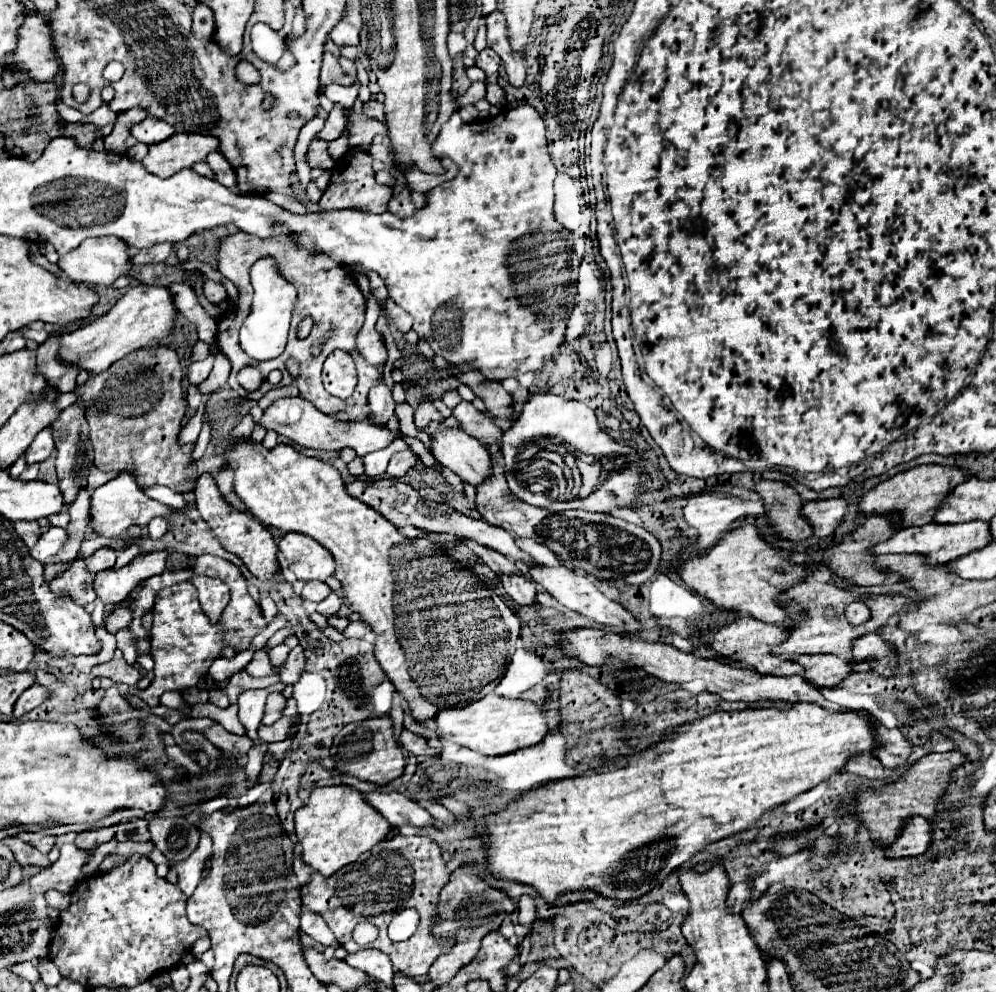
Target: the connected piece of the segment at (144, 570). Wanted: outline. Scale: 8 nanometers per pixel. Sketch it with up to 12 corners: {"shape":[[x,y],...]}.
{"shape":[[167,551],[95,575],[97,597],[117,607],[141,581],[165,571]]}

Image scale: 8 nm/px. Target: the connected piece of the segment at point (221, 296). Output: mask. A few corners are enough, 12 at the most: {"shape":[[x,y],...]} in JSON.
{"shape":[[207,281],[203,285],[205,297],[213,305],[227,301],[227,291],[221,283]]}

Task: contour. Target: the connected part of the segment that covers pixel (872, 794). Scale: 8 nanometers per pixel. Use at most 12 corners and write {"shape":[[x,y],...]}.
{"shape":[[961,751],[929,753],[895,783],[857,795],[871,837],[891,845],[943,803]]}

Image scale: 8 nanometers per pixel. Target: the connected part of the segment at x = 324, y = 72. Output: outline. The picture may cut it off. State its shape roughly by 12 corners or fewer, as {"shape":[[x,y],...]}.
{"shape":[[331,53],[323,55],[321,85],[351,85]]}

